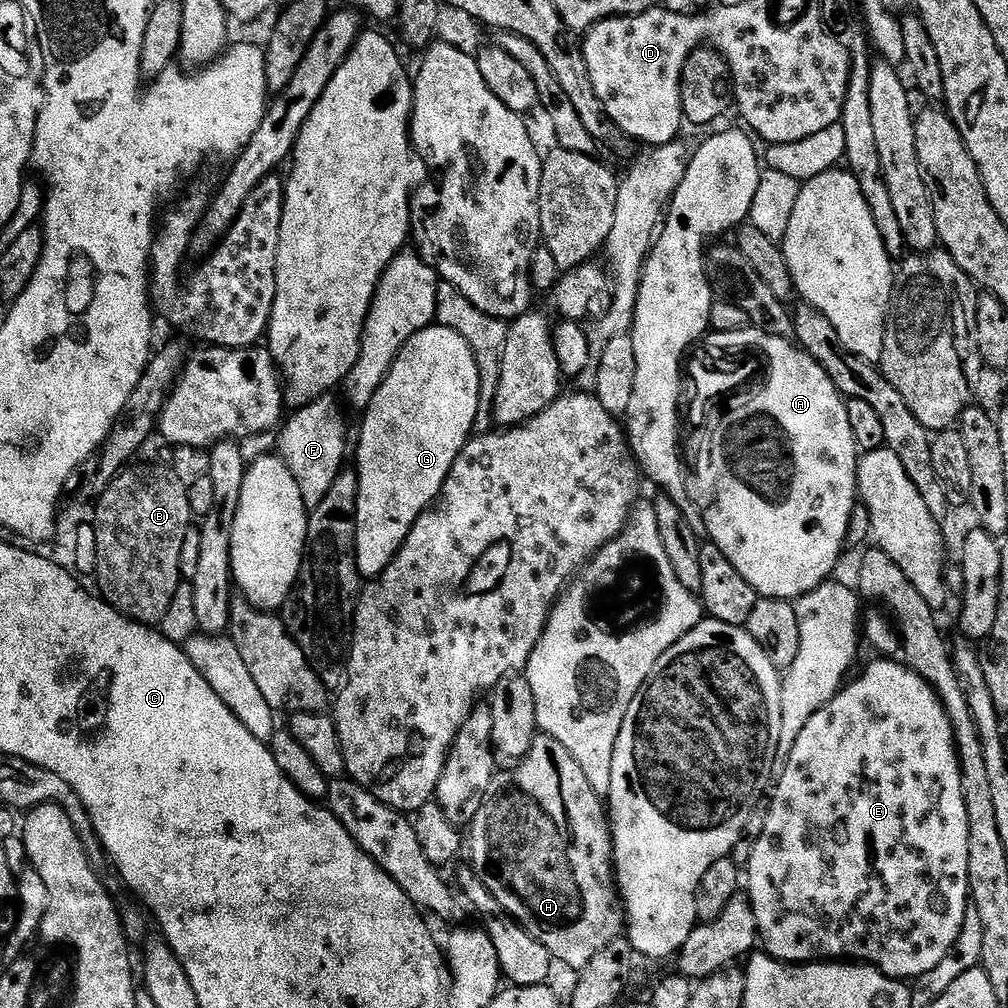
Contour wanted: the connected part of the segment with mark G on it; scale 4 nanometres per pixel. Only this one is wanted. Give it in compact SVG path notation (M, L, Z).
M426 326L402 346L390 374L386 374L382 386L378 386L378 394L374 394L370 406L363 409L360 441L354 444L354 467L360 487L356 568L361 577L375 578L386 570L406 542L414 522L442 490L446 474L450 474L450 466L454 466L454 458L458 458L473 437L479 397L478 362L474 362L474 350L470 350L462 334L449 328Z

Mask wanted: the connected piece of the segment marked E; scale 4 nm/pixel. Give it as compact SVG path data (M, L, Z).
M874 661L861 674L860 680L853 684L852 681L845 683L835 698L822 706L822 710L818 710L810 722L806 722L779 776L771 793L772 800L770 796L766 826L762 826L762 834L746 865L746 895L754 910L756 931L762 948L764 944L763 951L775 960L790 964L816 962L821 958L851 958L856 962L871 964L887 976L895 976L897 980L905 982L934 970L934 966L938 966L938 962L942 962L942 958L946 958L954 946L970 907L968 819L966 802L962 798L960 759L956 756L956 739L950 720L942 702L936 697L936 691L903 663Z

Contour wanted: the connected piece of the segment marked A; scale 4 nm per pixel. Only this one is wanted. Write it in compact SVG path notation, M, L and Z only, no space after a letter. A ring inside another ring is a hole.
M749 326L743 328L741 332L713 332L709 331L707 333L706 339L709 344L715 346L725 346L725 345L738 345L746 344L759 348L764 348L764 352L768 352L768 357L772 358L776 365L776 369L770 374L766 382L767 391L764 391L762 398L757 398L753 403L750 404L749 408L744 408L744 412L740 412L736 416L731 416L730 422L726 426L723 436L720 438L720 445L716 448L716 457L714 458L714 474L716 475L716 499L715 505L712 507L712 510L708 512L708 520L705 524L704 532L706 533L707 539L711 543L718 546L718 550L722 550L722 554L726 554L726 558L730 558L730 562L734 566L734 570L738 570L738 574L742 574L742 578L746 578L746 582L750 582L750 586L754 586L757 597L767 598L770 600L786 600L789 602L794 602L799 596L805 596L810 590L814 590L820 584L825 583L829 579L828 576L836 568L836 563L840 560L840 551L846 548L846 538L847 530L850 526L851 512L858 504L858 493L856 490L856 461L858 459L858 449L856 443L854 442L854 430L850 430L850 418L846 418L846 400L845 397L841 396L840 392L834 386L834 382L830 378L830 374L826 374L826 370L822 370L822 366L818 362L808 359L808 353L801 350L791 339L775 336L774 334L766 334L760 328L755 326ZM784 363L793 364L793 368L789 370Z

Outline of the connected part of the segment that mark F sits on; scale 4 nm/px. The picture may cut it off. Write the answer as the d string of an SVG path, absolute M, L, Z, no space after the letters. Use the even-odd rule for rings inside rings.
M329 394L312 400L305 408L295 409L283 421L280 432L280 449L278 455L284 460L298 482L298 490L302 490L305 508L311 510L326 498L330 486L334 486L334 478L345 467L344 455L349 455L348 424L340 413L341 401Z

